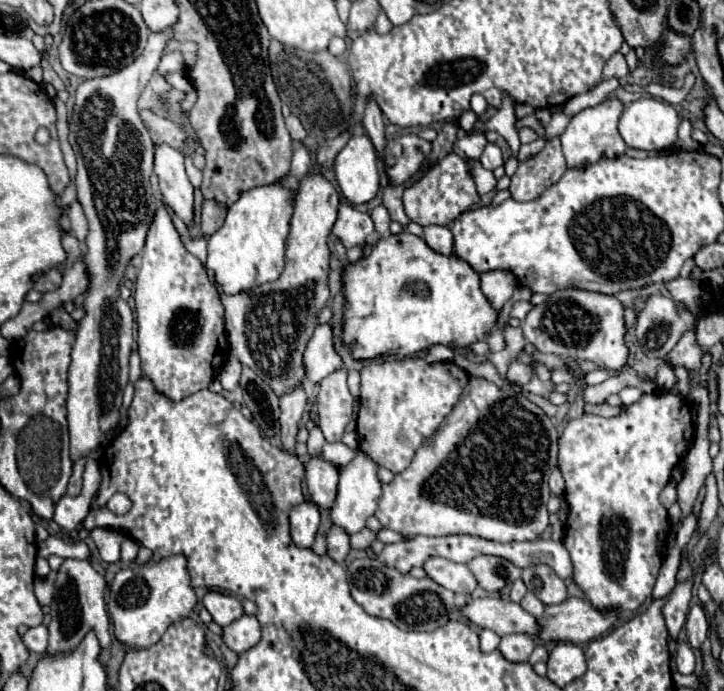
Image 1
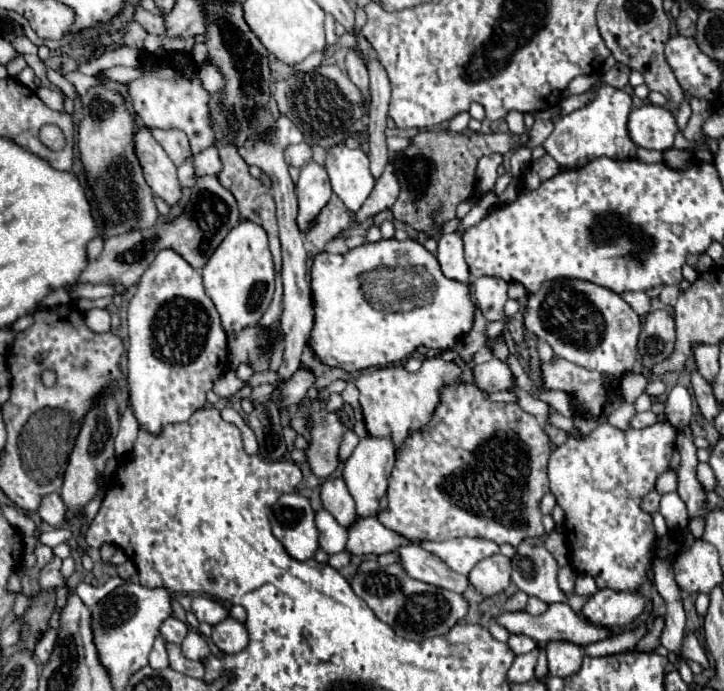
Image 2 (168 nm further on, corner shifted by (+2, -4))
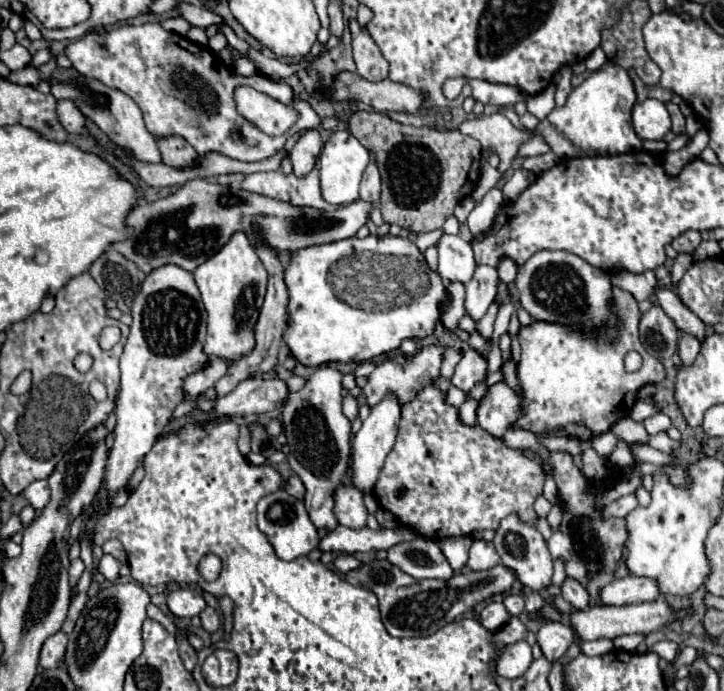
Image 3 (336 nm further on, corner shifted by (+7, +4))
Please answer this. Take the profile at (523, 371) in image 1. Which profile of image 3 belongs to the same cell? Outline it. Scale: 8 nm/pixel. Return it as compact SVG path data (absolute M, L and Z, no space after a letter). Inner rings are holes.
M460 343L460 349L464 351L462 361L456 365L452 383L464 391L474 389L480 381L488 375L488 359L482 357L478 351L474 351L468 343Z

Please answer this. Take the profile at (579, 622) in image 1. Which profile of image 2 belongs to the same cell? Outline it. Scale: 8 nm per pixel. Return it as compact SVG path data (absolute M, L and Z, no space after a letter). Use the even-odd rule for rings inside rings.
M599 589L589 597L583 615L601 627L625 627L635 621L645 609L641 593L621 593L615 589Z

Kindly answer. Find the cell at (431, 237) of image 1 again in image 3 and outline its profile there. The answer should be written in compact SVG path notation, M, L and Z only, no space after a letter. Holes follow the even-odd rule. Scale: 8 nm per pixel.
M444 235L438 241L438 273L446 281L468 283L474 273L474 253L460 235Z

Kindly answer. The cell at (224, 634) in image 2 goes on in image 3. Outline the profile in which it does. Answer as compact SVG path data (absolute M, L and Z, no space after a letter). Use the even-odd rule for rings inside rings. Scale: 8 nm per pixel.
M206 607L206 609L200 613L200 619L202 619L202 627L204 627L208 633L214 633L214 631L220 629L220 617L218 617L216 609Z

